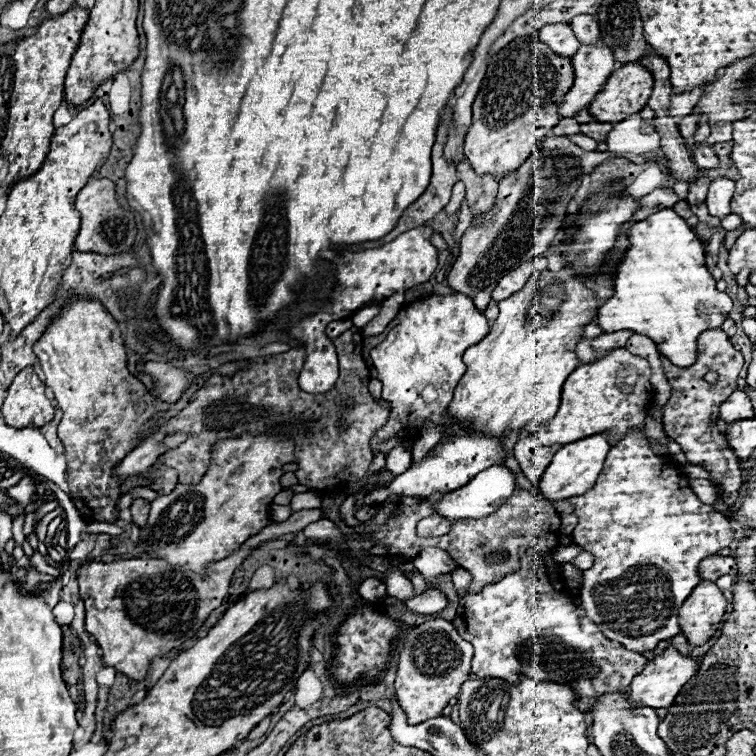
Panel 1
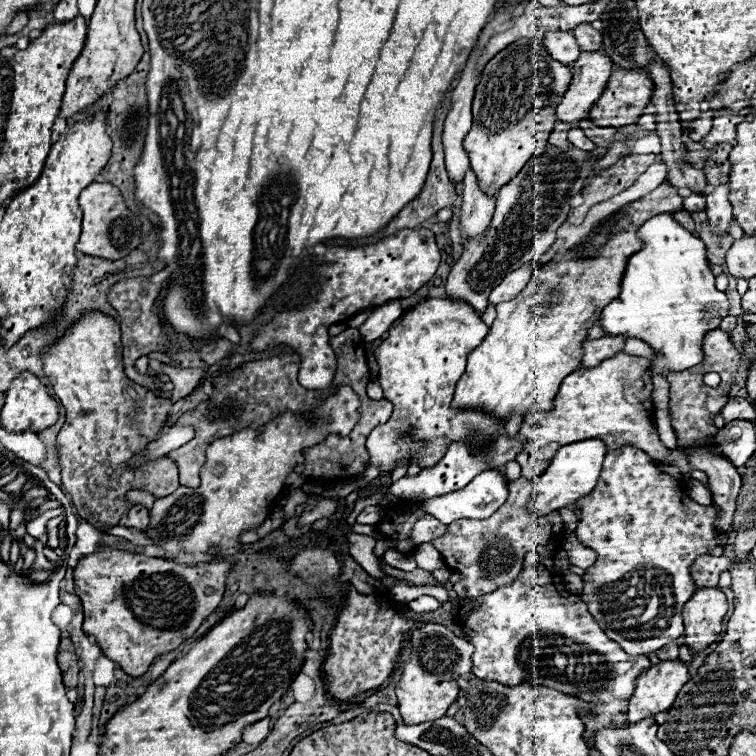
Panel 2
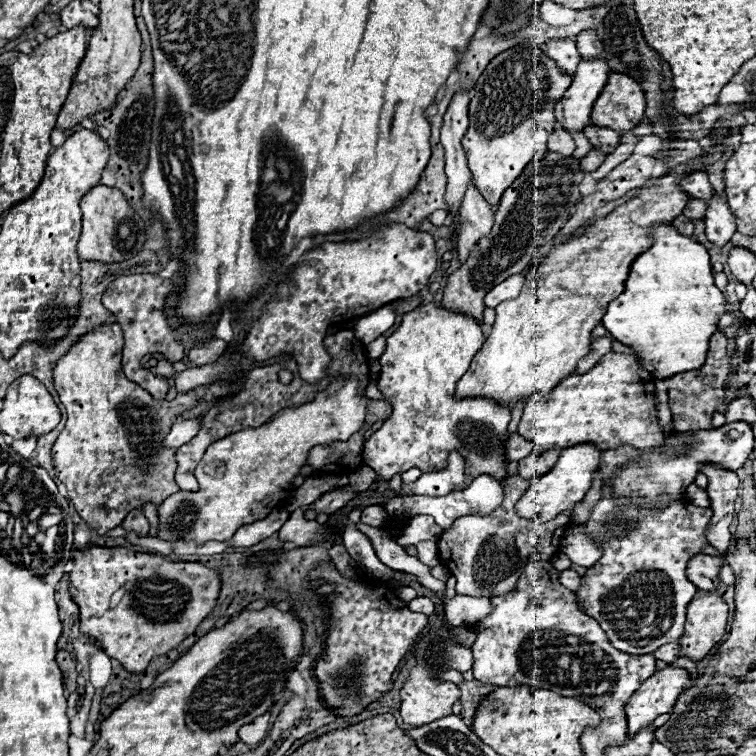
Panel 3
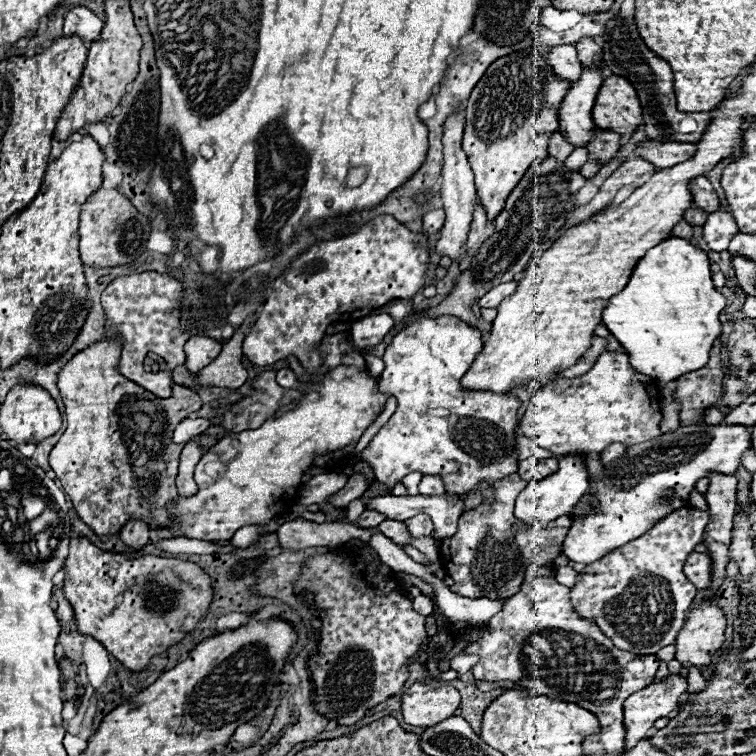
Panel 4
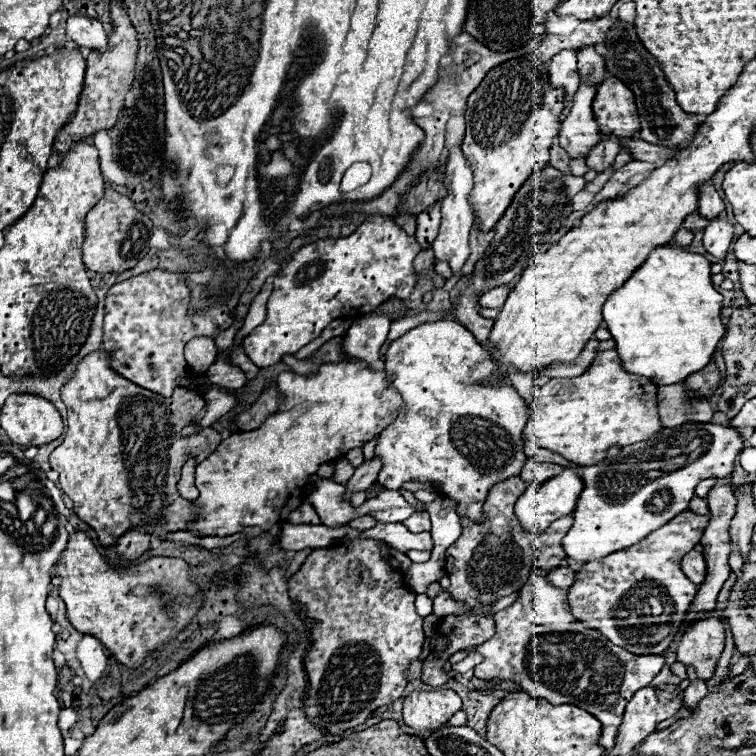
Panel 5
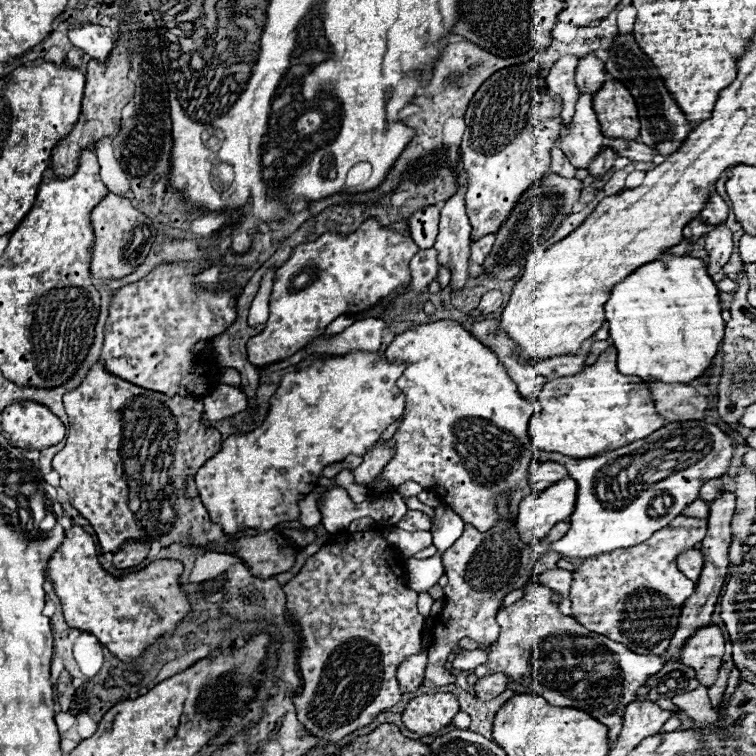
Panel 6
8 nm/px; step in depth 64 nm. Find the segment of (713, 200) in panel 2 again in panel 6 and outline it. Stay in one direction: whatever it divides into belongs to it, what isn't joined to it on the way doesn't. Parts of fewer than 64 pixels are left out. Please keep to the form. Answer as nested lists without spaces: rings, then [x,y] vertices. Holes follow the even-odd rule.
[[[718,224],[706,234],[706,252],[710,256],[708,272],[720,272],[732,254],[732,232],[726,224]]]

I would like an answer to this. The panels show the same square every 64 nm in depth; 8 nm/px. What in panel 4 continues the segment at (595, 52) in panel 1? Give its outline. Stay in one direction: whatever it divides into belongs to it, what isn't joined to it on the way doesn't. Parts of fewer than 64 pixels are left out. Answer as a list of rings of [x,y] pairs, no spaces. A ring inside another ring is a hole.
[[[582,68],[582,76],[572,84],[558,108],[558,128],[572,146],[590,142],[590,130],[594,130],[592,106],[602,82],[604,68]]]

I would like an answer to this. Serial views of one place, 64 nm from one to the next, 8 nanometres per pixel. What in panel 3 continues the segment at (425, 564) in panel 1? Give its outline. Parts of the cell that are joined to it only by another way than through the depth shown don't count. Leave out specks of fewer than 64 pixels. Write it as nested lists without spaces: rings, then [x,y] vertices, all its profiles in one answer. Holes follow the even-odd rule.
[[[426,540],[424,544],[418,544],[418,560],[430,568],[434,566],[440,566],[440,556],[438,556],[438,548],[436,548],[436,542],[432,540]]]

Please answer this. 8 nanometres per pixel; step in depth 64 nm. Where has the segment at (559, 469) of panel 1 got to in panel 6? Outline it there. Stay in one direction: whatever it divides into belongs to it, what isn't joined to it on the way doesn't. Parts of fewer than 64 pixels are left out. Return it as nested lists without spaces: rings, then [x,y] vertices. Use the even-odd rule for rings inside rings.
[[[564,476],[562,480],[554,482],[548,490],[538,490],[526,496],[518,504],[518,518],[516,528],[524,542],[538,542],[542,540],[556,522],[568,520],[574,512],[578,484]]]

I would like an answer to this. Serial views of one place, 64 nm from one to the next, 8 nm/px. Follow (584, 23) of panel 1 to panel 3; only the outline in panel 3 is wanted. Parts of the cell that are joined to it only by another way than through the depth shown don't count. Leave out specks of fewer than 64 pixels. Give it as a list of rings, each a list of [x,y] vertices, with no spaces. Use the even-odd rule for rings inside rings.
[[[584,30],[576,36],[578,52],[582,58],[598,58],[602,54],[602,42],[598,40],[596,30]]]

